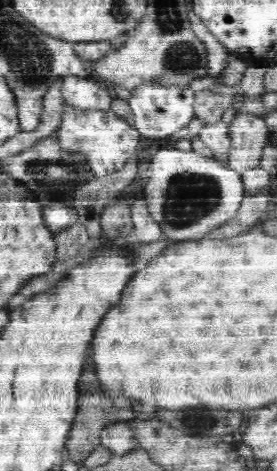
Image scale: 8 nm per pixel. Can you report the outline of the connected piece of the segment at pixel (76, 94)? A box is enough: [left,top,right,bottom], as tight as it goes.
[62,75,111,108]

